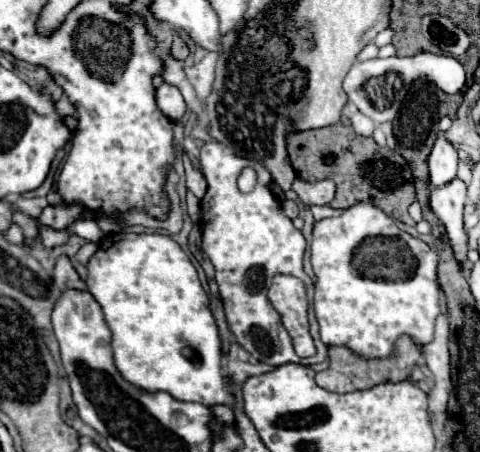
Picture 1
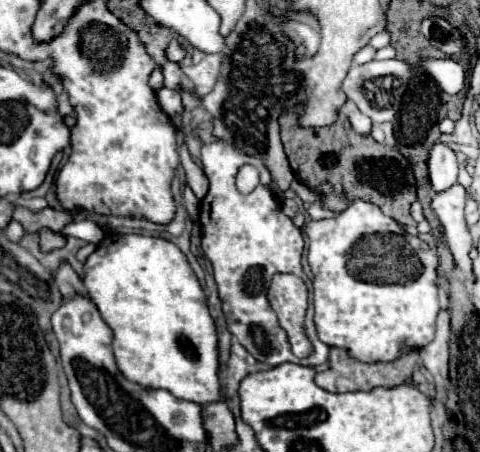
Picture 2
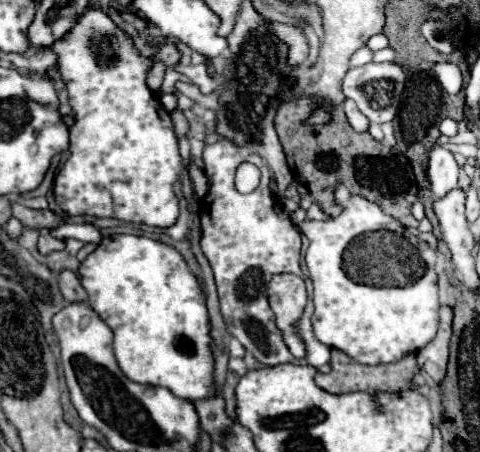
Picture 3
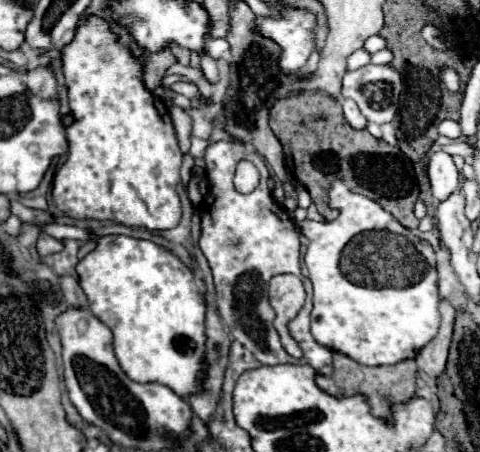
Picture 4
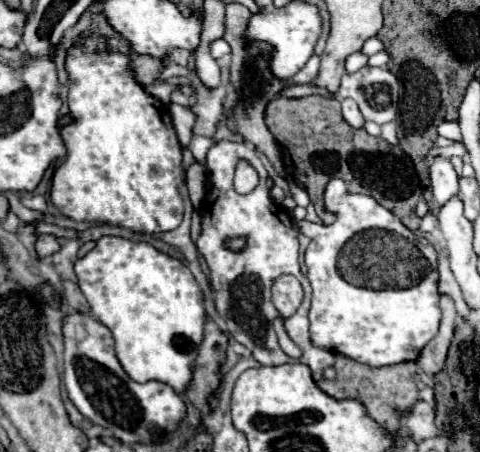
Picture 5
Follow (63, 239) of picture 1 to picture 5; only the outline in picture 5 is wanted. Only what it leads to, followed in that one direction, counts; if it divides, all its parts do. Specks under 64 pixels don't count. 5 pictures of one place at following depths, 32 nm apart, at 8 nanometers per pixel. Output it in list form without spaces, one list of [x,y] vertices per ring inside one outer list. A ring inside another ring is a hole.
[[[40,234],[38,240],[36,240],[36,254],[40,258],[58,252],[58,248],[60,248],[60,244],[58,244],[56,236],[52,236],[52,234]]]

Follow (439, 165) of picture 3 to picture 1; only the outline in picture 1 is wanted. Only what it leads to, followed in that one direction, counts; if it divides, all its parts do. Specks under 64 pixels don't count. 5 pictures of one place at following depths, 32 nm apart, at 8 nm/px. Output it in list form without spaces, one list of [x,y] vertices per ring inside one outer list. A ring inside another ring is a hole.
[[[442,134],[438,136],[438,140],[430,152],[428,166],[430,166],[432,184],[450,184],[458,172],[458,154],[456,154],[454,146],[442,138]]]

